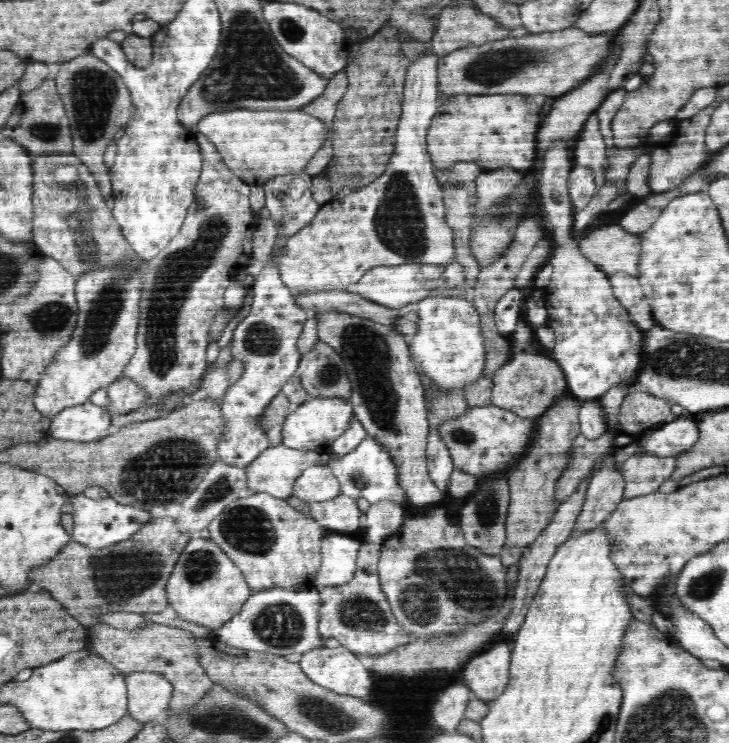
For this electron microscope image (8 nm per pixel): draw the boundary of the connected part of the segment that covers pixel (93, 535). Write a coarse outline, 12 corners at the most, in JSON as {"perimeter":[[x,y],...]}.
{"perimeter":[[71,495],[72,539],[94,550],[132,538],[150,511]]}

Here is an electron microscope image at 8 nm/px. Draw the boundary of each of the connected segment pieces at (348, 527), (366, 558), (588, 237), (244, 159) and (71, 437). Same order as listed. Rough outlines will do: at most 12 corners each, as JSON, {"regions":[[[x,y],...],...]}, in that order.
{"regions":[[[356,499],[306,502],[320,526],[342,534],[362,528]],[[381,545],[319,590],[318,632],[365,657],[413,639],[380,586]],[[620,224],[588,227],[582,255],[608,274],[634,274],[640,236]],[[302,109],[210,112],[197,132],[250,187],[304,171],[332,126]],[[92,401],[51,419],[50,436],[92,442],[111,432],[112,415]]]}

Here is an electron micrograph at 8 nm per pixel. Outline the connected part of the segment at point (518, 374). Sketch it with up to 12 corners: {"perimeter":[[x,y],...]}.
{"perimeter":[[520,320],[491,403],[530,420],[569,392]]}

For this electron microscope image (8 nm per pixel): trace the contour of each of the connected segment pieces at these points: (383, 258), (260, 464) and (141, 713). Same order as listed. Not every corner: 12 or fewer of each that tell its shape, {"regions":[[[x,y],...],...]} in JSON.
{"regions":[[[439,56],[411,62],[394,154],[287,239],[288,289],[454,262],[427,147]],[[269,446],[244,468],[245,494],[293,495],[295,478],[328,455]],[[156,672],[125,674],[128,715],[160,720],[172,683]]]}

